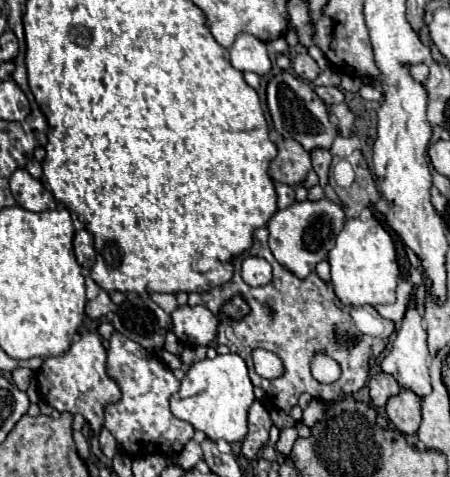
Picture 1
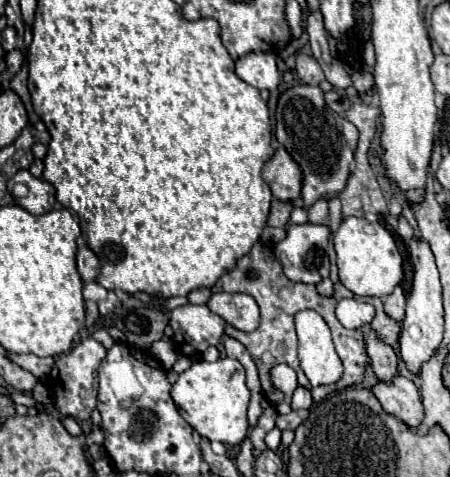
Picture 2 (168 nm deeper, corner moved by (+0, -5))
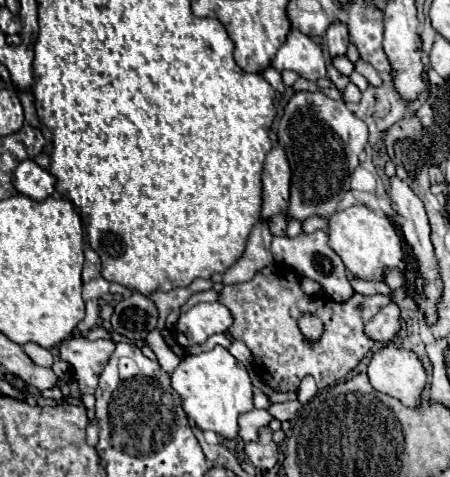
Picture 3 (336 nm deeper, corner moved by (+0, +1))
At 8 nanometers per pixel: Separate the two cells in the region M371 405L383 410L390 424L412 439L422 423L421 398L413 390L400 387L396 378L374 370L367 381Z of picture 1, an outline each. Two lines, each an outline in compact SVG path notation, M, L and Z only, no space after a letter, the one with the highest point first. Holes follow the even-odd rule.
M374 370L367 381L368 386L370 387L370 397L371 405L375 406L379 410L384 410L386 401L391 396L397 394L400 391L400 386L396 382L396 378L390 376L390 374L385 374L381 370Z
M401 387L386 401L383 414L395 430L412 439L422 423L421 398L413 390Z

